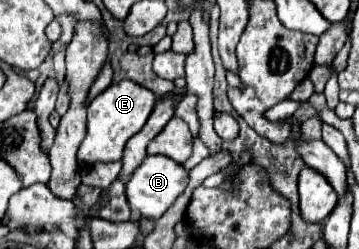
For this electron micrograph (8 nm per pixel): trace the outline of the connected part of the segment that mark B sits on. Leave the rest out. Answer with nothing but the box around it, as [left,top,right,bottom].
[125,156,189,220]

